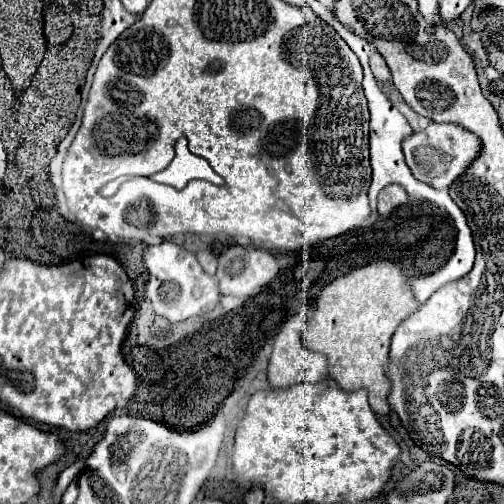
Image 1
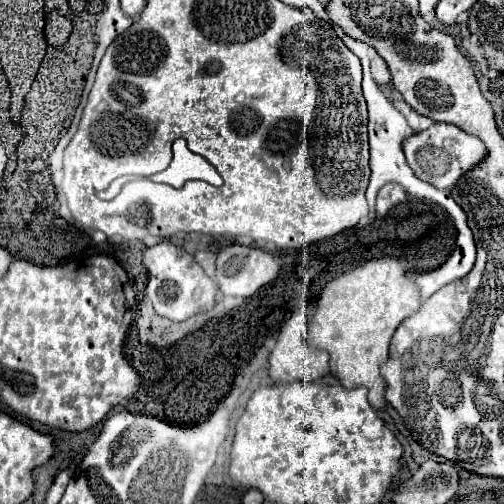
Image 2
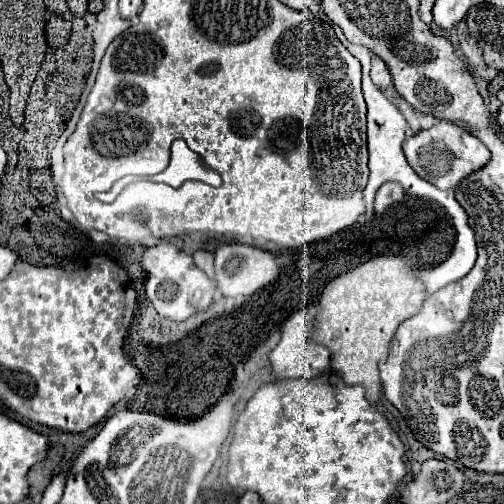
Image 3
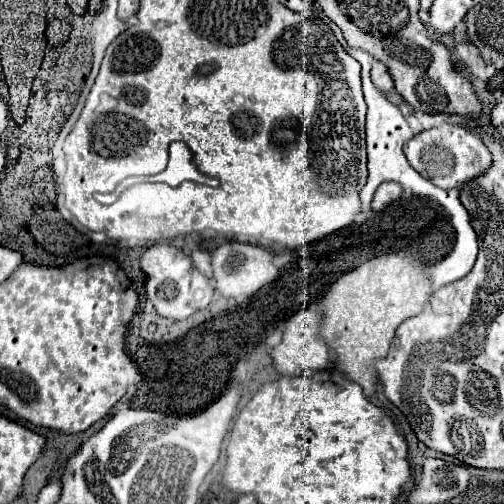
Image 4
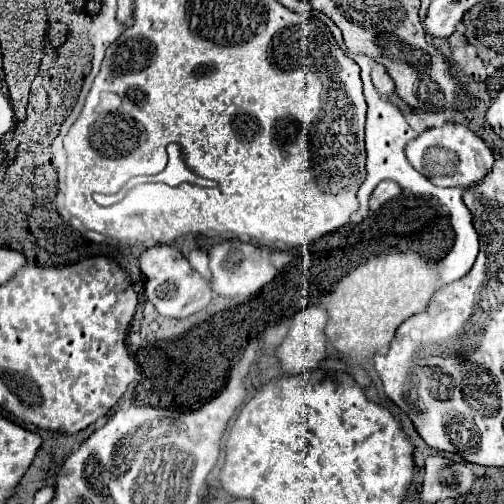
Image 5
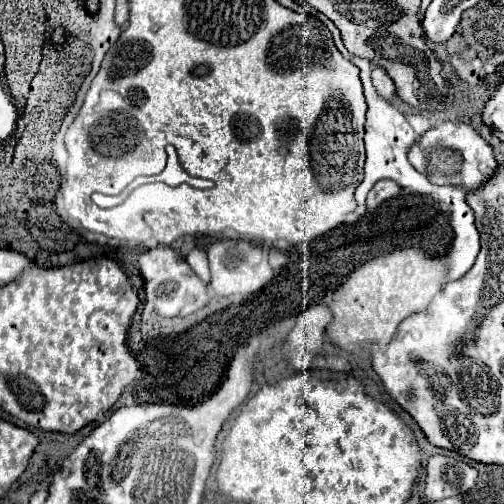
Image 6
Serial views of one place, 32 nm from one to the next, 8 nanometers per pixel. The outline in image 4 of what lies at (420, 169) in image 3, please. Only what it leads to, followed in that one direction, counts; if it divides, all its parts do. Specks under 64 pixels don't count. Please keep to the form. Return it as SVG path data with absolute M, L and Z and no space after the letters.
M446 122L438 128L424 130L418 136L414 136L412 140L408 140L404 144L404 154L410 162L410 166L420 176L424 176L426 180L436 184L438 188L460 188L460 184L464 184L464 180L478 176L480 172L484 172L484 168L488 168L488 164L492 164L492 156L490 156L488 148L476 134L468 132L462 126L452 126Z

